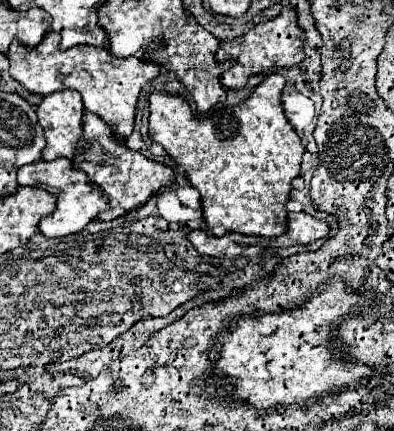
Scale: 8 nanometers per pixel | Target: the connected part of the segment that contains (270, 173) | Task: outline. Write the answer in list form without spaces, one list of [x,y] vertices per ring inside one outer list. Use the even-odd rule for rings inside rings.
[[[273,73],[255,87],[247,101],[224,108],[227,119],[223,119],[221,133],[217,133],[214,116],[195,117],[183,97],[167,93],[149,97],[149,137],[185,169],[191,185],[201,193],[203,217],[213,235],[239,231],[245,235],[279,237],[287,233],[285,205],[291,181],[299,177],[305,149],[283,115],[283,87],[285,79]]]

